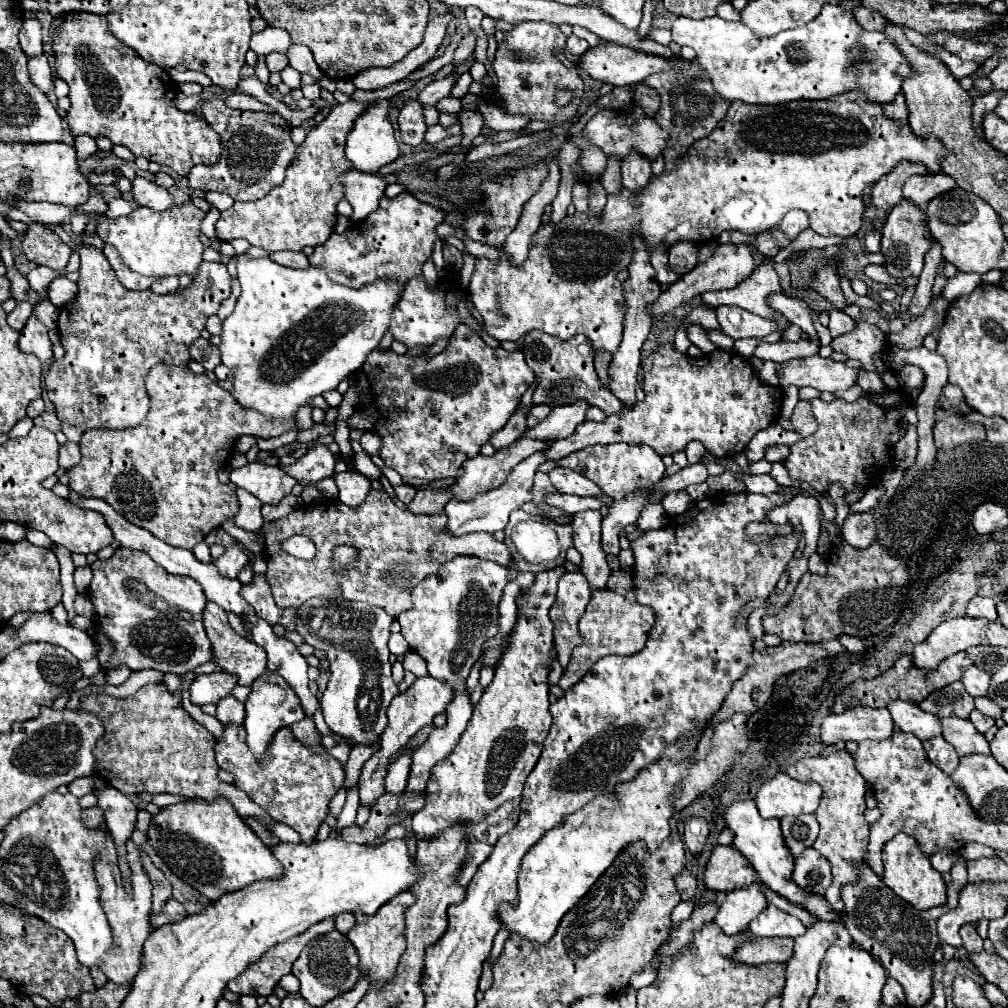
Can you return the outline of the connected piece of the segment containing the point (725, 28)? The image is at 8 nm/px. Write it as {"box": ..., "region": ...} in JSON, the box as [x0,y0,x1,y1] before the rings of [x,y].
{"box":[672,3,862,105],"region":[[[830,3],[824,5],[820,15],[808,25],[784,31],[772,39],[756,39],[742,23],[730,23],[720,17],[704,21],[678,17],[672,25],[672,41],[696,51],[696,59],[710,71],[708,75],[720,99],[776,105],[798,99],[828,99],[856,89],[856,59],[850,57],[850,51],[856,47],[860,31],[862,27],[854,15],[846,15],[846,11]]]}

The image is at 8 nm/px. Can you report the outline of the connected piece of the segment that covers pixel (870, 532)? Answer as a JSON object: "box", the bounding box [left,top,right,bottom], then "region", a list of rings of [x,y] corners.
{"box":[842,512,876,549],"region":[[[870,512],[849,514],[842,525],[842,539],[856,549],[864,549],[868,543],[874,543],[876,517]]]}

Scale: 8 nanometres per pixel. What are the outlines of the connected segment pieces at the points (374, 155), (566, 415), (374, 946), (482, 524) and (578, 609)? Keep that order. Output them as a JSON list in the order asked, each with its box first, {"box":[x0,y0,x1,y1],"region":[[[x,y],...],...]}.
[{"box":[346,99,400,173],"region":[[[382,99],[376,103],[376,107],[370,107],[360,119],[354,123],[352,133],[348,133],[346,141],[346,159],[352,163],[354,169],[362,173],[378,173],[380,167],[392,163],[400,155],[398,141],[394,139],[392,123],[388,121],[388,101]]]},{"box":[522,401,590,443],"region":[[[580,401],[580,403],[572,403],[572,405],[562,405],[562,407],[554,407],[552,413],[540,421],[536,427],[526,429],[526,433],[522,437],[532,437],[532,439],[544,439],[548,443],[558,441],[558,439],[566,439],[574,433],[576,425],[580,425],[584,421],[586,409],[590,405]]]},{"box":[346,891,414,987],"region":[[[404,891],[404,895],[396,895],[392,903],[386,903],[376,915],[360,915],[356,911],[356,927],[346,935],[350,943],[356,947],[356,953],[360,957],[360,975],[368,979],[370,987],[384,987],[388,981],[396,975],[398,961],[406,949],[404,941],[404,911],[414,903],[414,897],[410,891]]]},{"box":[446,449,546,537],"region":[[[546,449],[534,453],[532,457],[524,459],[524,463],[516,465],[512,469],[512,475],[508,475],[508,483],[500,485],[498,489],[486,491],[484,495],[478,495],[472,503],[456,503],[456,499],[446,503],[446,515],[448,515],[448,523],[446,523],[446,533],[460,537],[466,533],[474,533],[474,531],[486,531],[486,533],[496,533],[500,529],[504,529],[508,525],[508,517],[512,511],[520,509],[526,501],[530,501],[530,491],[532,491],[532,479],[534,473],[538,471],[536,467],[542,465],[546,461]]]},{"box":[550,571,590,667],"region":[[[582,571],[564,573],[558,581],[556,601],[550,607],[550,619],[554,623],[554,645],[562,667],[568,665],[572,649],[580,643],[578,621],[590,601],[590,585]]]}]

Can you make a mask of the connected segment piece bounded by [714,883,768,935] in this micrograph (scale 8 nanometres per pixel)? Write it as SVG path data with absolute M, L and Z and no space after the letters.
M752 883L746 889L736 889L726 893L726 899L718 907L718 915L714 923L726 933L726 935L738 935L744 929L748 929L748 923L766 907L766 897L758 889L756 883Z

